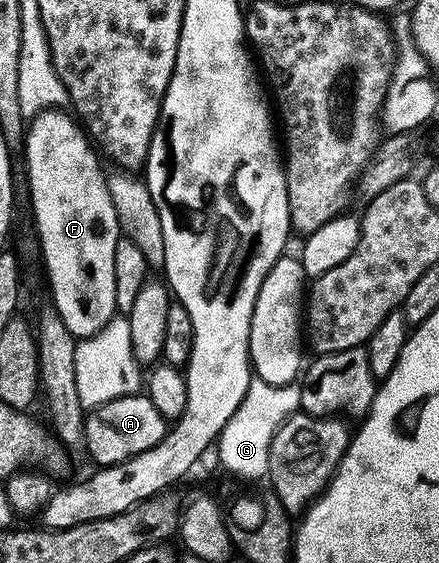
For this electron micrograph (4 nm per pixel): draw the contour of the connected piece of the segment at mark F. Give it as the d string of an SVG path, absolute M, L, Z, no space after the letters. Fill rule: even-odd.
M59 109L44 111L30 122L25 136L25 167L31 191L33 223L37 239L39 235L41 241L49 287L53 290L51 303L69 332L77 341L82 341L97 335L118 314L116 249L123 232L106 176L101 176L100 156L86 132L71 115L69 117L65 113Z

